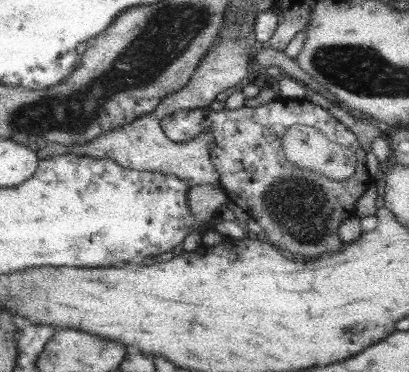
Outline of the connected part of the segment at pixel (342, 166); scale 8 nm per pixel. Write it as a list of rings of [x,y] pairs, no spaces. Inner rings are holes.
[[[305,125],[290,127],[284,132],[281,146],[285,158],[289,162],[293,162],[295,166],[322,174],[334,181],[349,178],[356,167],[356,156],[351,152],[351,149],[330,142],[323,133],[315,130],[313,127]]]

